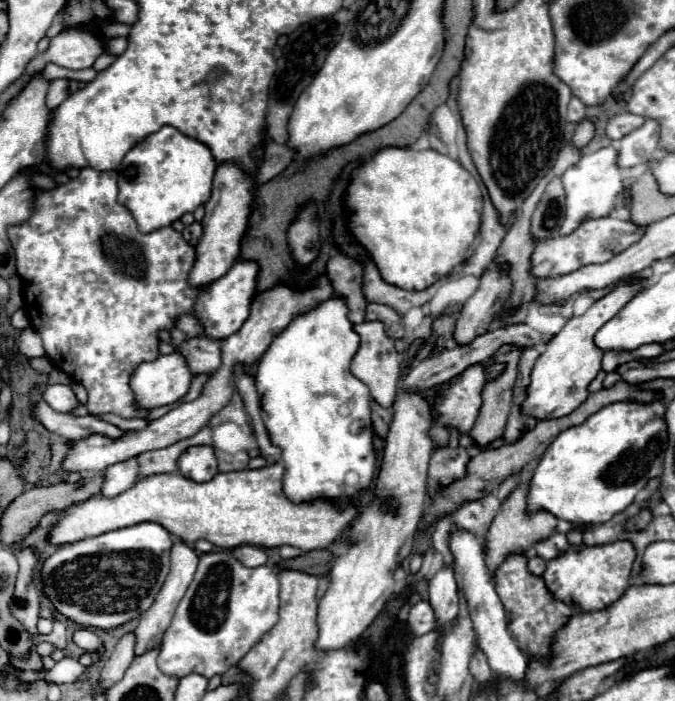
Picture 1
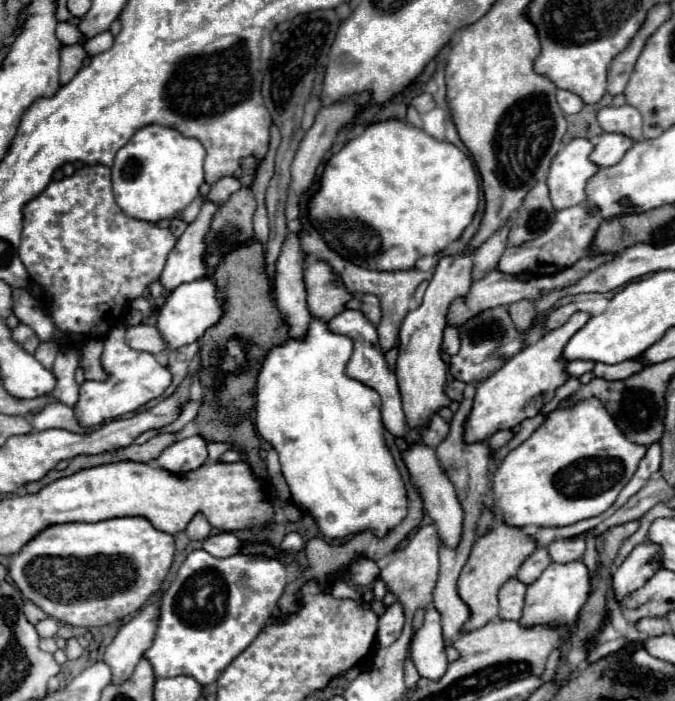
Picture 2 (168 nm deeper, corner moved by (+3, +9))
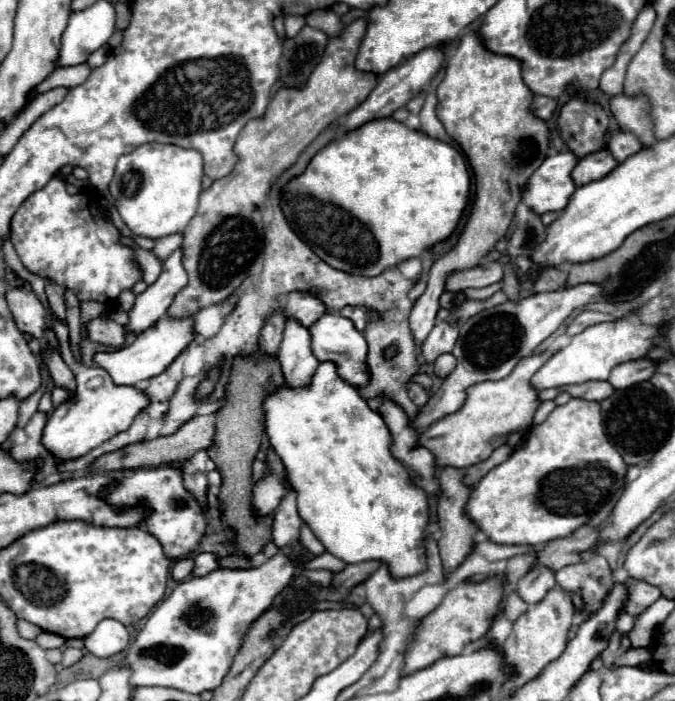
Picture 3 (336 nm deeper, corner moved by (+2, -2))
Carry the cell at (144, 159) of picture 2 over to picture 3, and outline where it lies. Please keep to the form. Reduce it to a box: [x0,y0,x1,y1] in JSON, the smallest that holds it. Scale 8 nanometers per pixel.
[109,143,203,239]

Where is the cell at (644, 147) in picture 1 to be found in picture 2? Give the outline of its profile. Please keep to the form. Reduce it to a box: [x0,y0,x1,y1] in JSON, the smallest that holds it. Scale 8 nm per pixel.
[590,134,632,166]

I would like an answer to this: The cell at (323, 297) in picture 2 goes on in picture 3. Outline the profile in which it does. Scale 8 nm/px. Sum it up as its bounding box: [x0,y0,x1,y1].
[285,291,327,327]

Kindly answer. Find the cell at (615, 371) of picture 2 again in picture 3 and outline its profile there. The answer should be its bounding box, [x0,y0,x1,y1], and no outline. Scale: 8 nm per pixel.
[565,381,615,401]

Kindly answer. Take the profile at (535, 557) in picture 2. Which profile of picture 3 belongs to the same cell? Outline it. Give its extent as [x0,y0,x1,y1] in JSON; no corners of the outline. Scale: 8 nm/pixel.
[517,567,557,605]

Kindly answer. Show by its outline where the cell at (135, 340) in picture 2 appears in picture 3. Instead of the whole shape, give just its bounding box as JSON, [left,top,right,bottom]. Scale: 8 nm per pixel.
[87,317,127,349]

